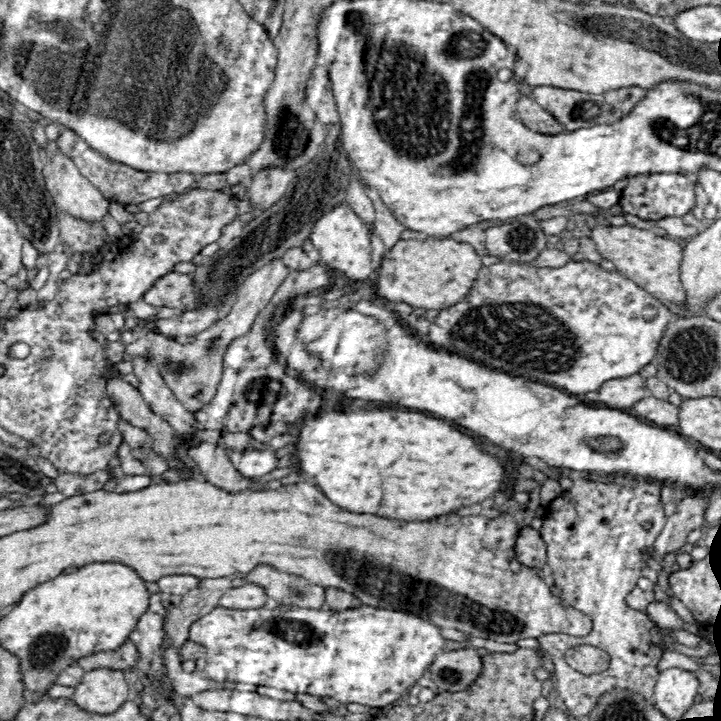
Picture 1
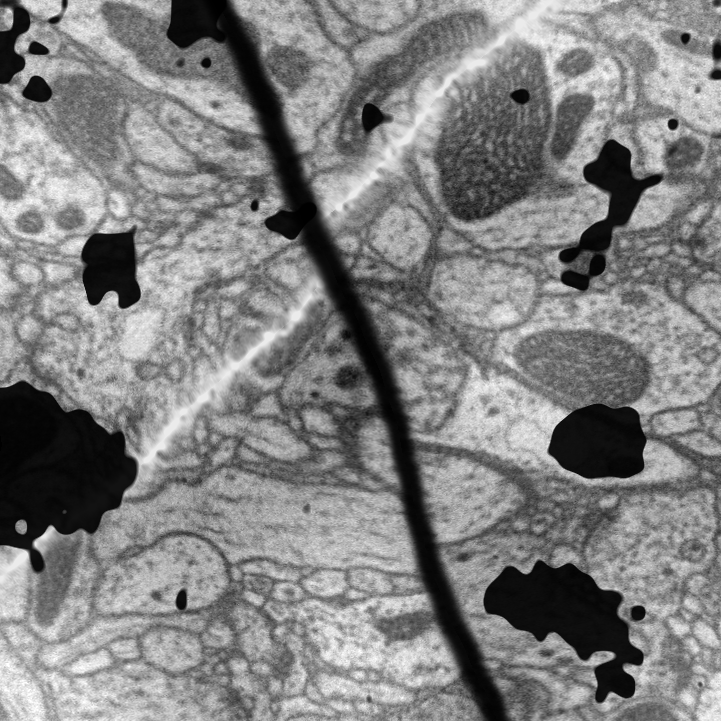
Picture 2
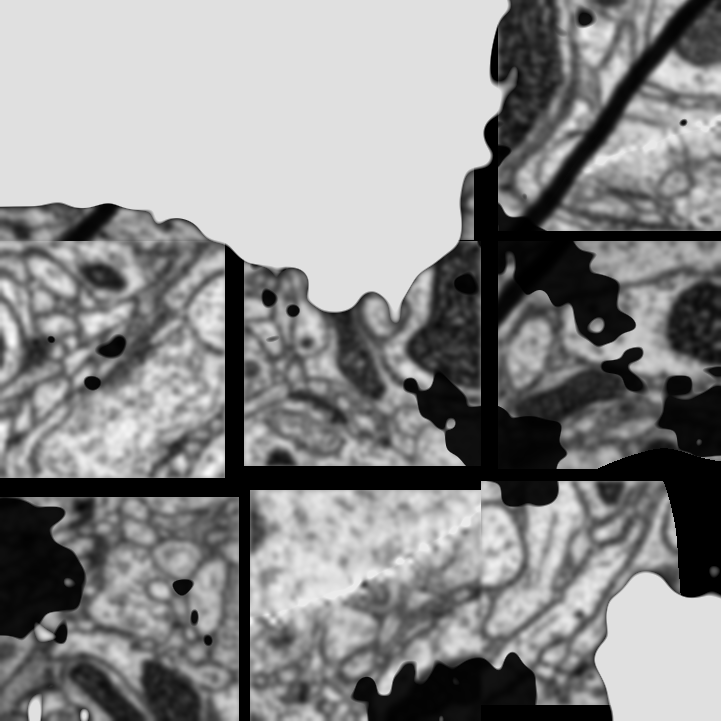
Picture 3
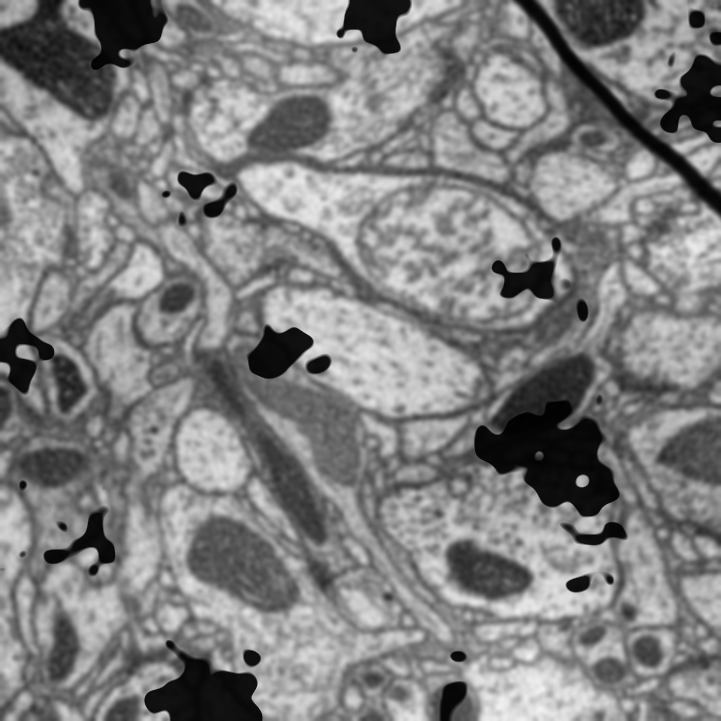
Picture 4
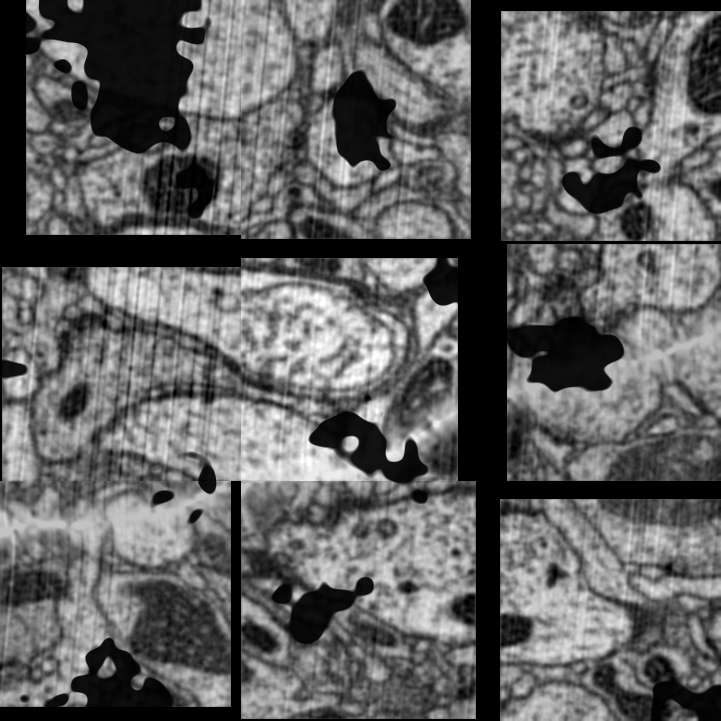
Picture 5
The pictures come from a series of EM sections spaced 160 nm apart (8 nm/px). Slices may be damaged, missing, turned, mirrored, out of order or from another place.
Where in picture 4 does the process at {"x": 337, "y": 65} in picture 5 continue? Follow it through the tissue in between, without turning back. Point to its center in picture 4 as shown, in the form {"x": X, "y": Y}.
{"x": 514, "y": 15}

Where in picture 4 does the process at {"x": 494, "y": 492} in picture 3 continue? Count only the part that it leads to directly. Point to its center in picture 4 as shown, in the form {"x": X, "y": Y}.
{"x": 258, "y": 493}

